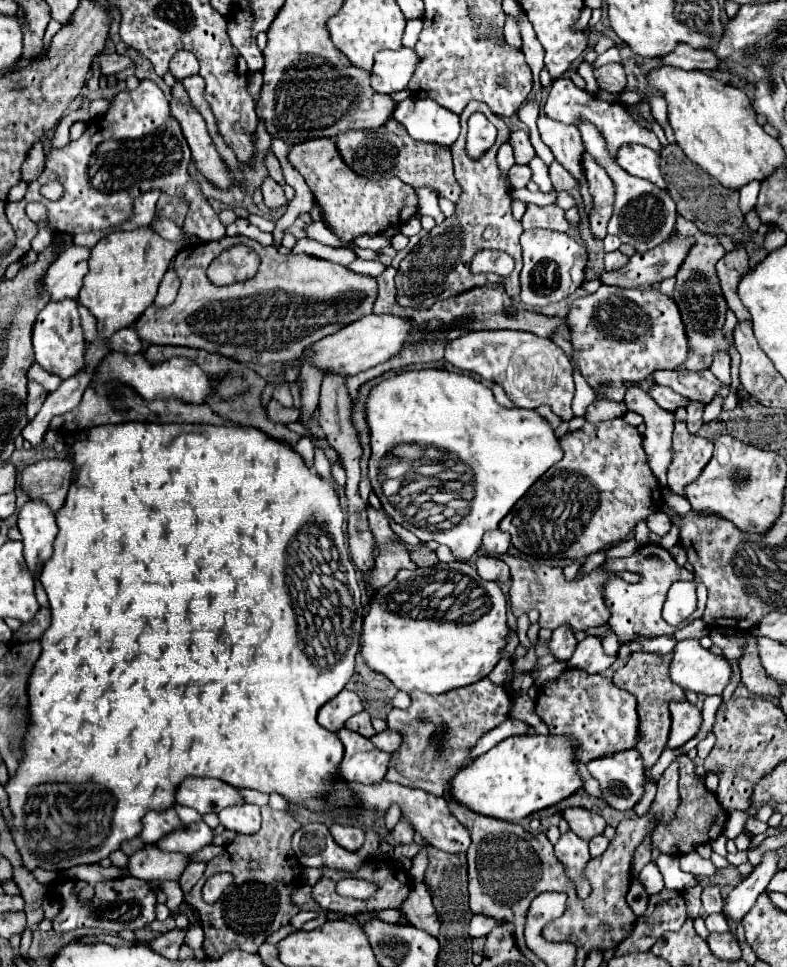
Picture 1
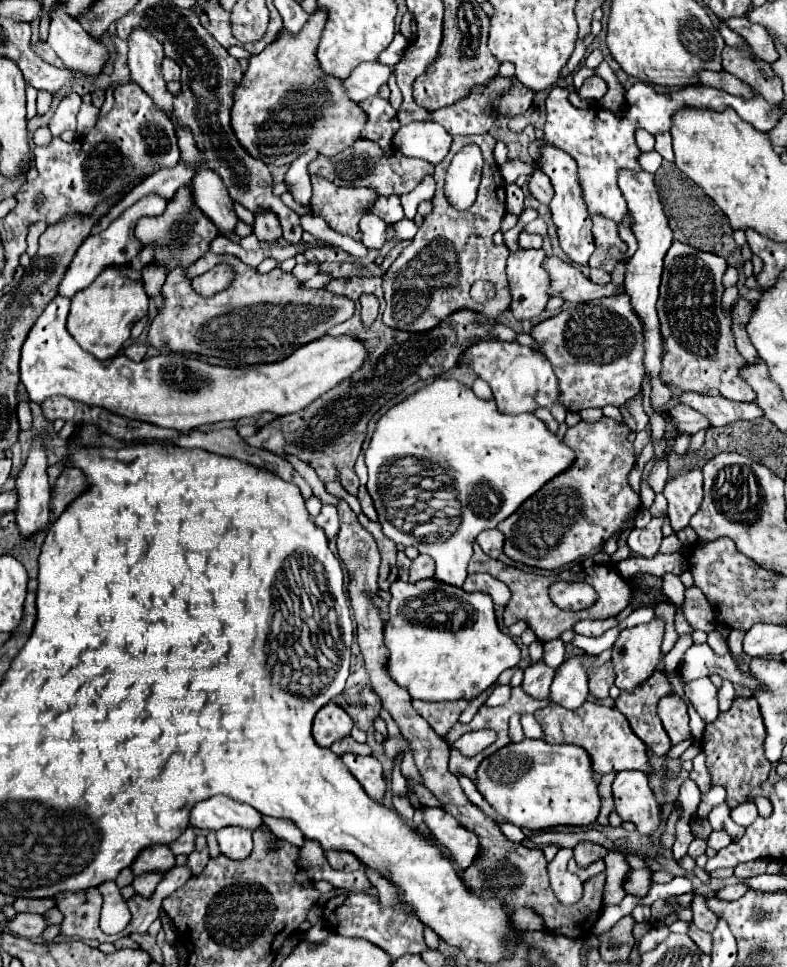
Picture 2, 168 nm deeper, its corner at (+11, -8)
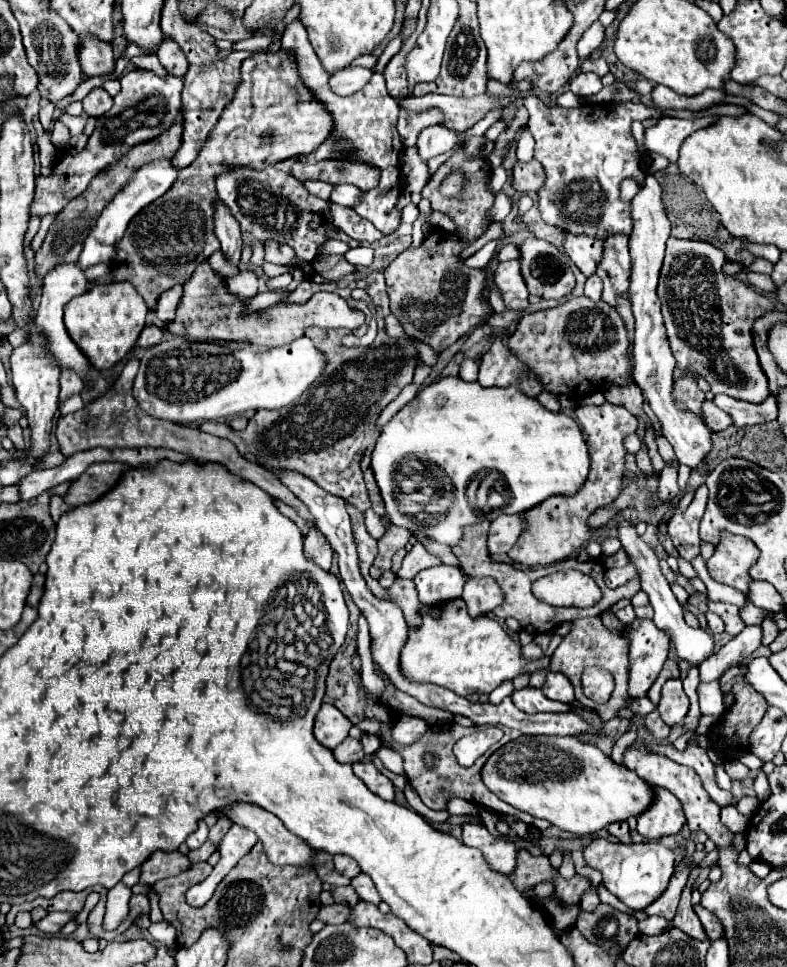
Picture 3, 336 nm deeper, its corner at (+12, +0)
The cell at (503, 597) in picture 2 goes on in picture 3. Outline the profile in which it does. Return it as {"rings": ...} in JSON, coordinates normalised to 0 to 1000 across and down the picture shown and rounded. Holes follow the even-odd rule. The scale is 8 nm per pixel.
{"rings":[[[595,598],[587,618],[595,625],[597,637],[620,635],[640,623],[640,612],[628,598]]]}

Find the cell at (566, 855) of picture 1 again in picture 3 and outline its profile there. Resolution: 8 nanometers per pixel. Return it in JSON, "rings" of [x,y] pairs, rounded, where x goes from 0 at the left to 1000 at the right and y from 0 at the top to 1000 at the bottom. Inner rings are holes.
{"rings":[[[717,879],[717,887],[714,887],[714,896],[709,898],[709,904],[717,908],[717,910],[724,910],[732,902],[729,902],[729,891],[727,891],[727,883],[724,879]]]}

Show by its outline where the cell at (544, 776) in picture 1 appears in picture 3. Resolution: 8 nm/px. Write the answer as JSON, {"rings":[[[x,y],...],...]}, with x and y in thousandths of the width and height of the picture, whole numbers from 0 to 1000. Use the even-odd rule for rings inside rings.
{"rings":[[[661,761],[625,778],[612,794],[612,807],[633,825],[645,829],[648,834],[656,834],[658,838],[671,840],[681,846],[691,846],[701,854],[709,854],[712,858],[722,858],[727,862],[760,860],[778,850],[808,844],[828,829],[828,817],[816,805],[811,805],[811,800],[806,800],[795,792],[780,790],[765,776],[729,761]]]}

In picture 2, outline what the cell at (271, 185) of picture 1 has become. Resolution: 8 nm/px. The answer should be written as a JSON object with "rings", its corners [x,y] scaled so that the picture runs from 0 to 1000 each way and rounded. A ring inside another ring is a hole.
{"rings":[[[329,219],[324,221],[324,244],[332,250],[352,250],[357,246],[357,234],[349,221]]]}

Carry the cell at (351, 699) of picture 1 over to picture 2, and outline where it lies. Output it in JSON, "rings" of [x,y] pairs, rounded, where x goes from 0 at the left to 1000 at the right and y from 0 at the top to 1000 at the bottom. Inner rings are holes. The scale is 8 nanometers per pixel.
{"rings":[[[418,726],[413,728],[398,747],[398,763],[408,774],[418,774],[423,767],[443,761],[449,753],[449,745],[433,730]]]}

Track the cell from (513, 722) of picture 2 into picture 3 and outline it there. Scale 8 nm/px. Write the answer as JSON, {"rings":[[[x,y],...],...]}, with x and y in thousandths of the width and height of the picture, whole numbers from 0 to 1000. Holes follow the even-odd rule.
{"rings":[[[666,709],[663,714],[656,714],[648,722],[656,728],[656,732],[661,732],[668,738],[679,738],[679,736],[722,736],[724,734],[724,730],[694,722],[686,711],[676,711],[676,709]]]}

